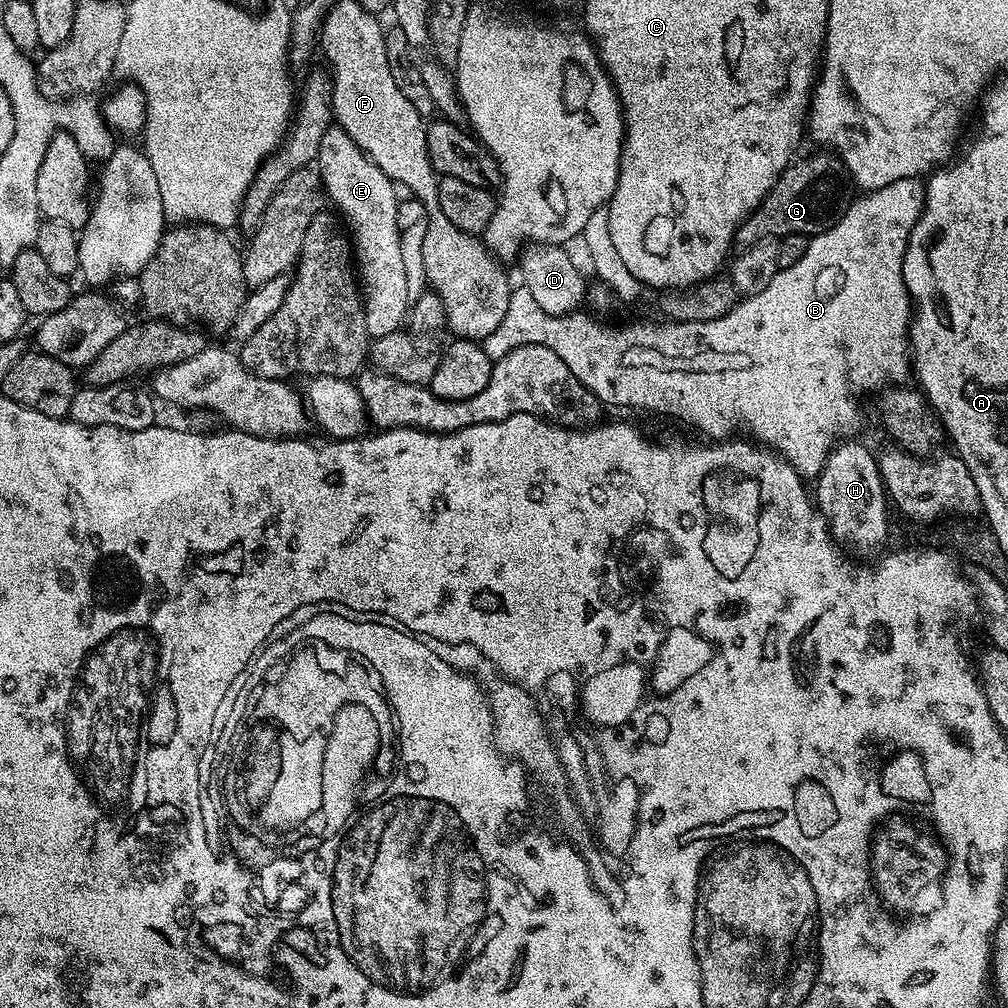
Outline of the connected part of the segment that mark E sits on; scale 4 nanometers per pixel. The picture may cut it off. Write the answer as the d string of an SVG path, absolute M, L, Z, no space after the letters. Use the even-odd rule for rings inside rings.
M333 126L322 138L318 171L324 182L327 199L337 204L335 207L339 215L346 221L354 237L369 337L401 331L403 324L400 323L403 320L405 323L410 305L407 302L406 271L402 264L401 231L396 225L397 189L388 176L378 170L376 163L357 146L351 134L342 131L339 126Z

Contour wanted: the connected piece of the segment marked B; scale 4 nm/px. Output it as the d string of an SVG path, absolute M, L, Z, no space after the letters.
M919 179L899 180L890 182L890 186L882 186L877 192L869 192L853 199L846 214L834 226L830 226L825 232L819 232L817 236L811 237L806 254L790 266L789 269L780 269L774 274L770 286L753 296L741 299L730 314L713 320L695 320L694 322L663 322L664 324L628 324L625 328L607 328L596 320L581 314L569 314L566 316L555 316L546 314L538 302L534 302L534 294L523 286L513 287L510 294L510 306L506 310L506 318L498 325L498 330L490 334L482 341L486 354L494 362L506 358L510 350L518 346L546 346L546 350L554 350L566 366L570 366L570 374L582 382L588 390L600 399L601 405L613 404L616 408L649 408L652 412L665 412L668 416L681 416L689 420L700 432L705 432L708 438L724 438L729 435L731 428L748 427L747 435L753 441L767 446L773 452L784 457L786 463L794 466L794 470L802 477L815 478L824 469L826 458L833 450L838 438L848 438L852 431L860 424L860 399L867 394L868 388L887 389L889 386L900 386L914 368L914 360L910 355L910 329L914 319L914 305L908 294L908 287L902 274L902 262L906 254L906 246L910 234L920 217L920 211L924 209L924 184Z

